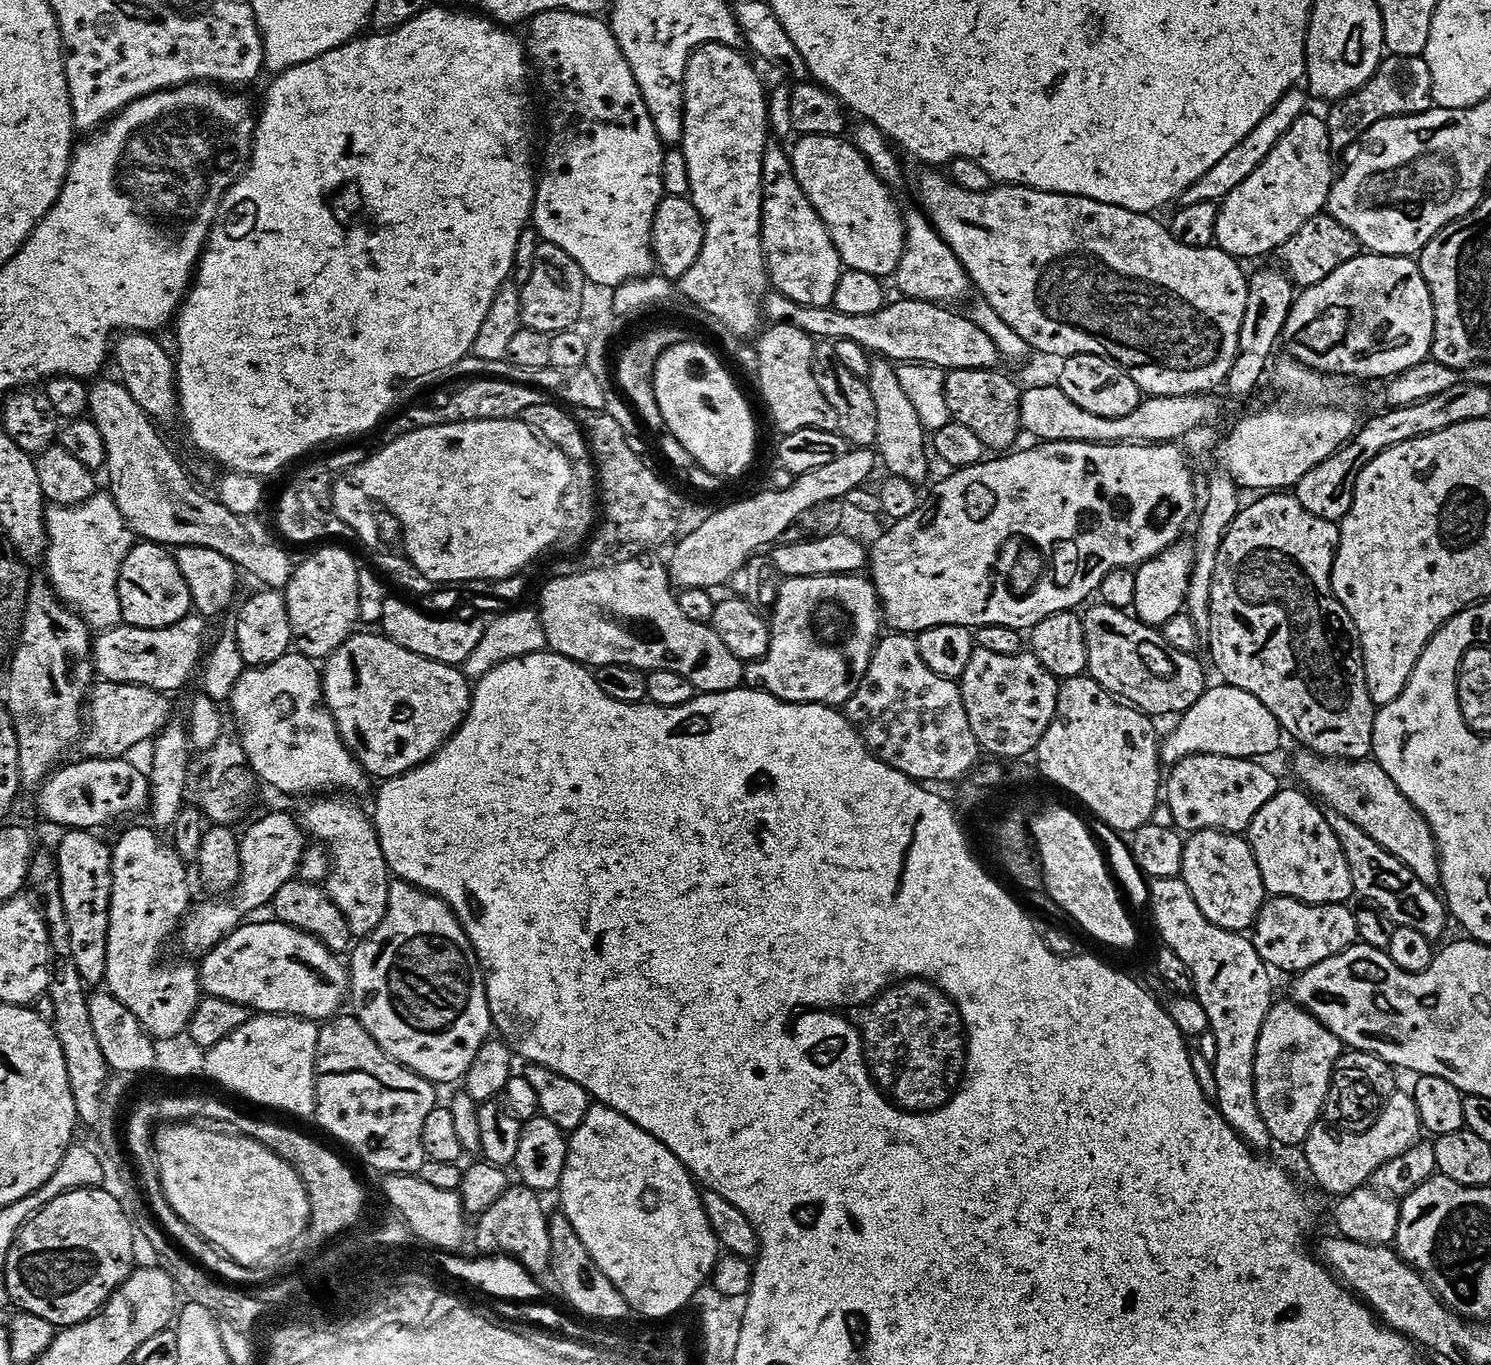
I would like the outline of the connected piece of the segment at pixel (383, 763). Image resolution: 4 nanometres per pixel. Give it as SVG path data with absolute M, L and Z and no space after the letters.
M383 634L377 636L349 635L335 649L336 652L322 668L324 701L336 719L341 737L349 749L358 751L358 759L369 773L383 778L405 776L412 768L419 768L432 759L452 733L460 727L472 707L473 689L459 672L459 667L439 659L427 660L412 648L403 648Z

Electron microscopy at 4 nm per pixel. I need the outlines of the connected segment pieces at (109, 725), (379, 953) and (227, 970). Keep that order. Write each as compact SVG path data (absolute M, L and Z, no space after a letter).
M118 684L104 688L97 694L90 710L90 746L94 750L106 746L104 754L107 759L123 759L134 744L148 739L151 741L169 727L167 724L172 716L172 704L164 697L167 695L163 691L138 684Z
M403 882L388 886L388 916L375 933L351 949L350 978L368 995L368 1005L358 1013L365 1030L376 1039L387 1056L403 1068L416 1072L437 1086L463 1081L478 1050L494 1032L484 974L466 943L456 913L443 900Z
M252 923L241 924L236 932L203 957L203 991L207 993L216 990L218 998L247 1006L252 1010L256 1008L256 1012L260 1014L268 1008L280 1008L280 1004L292 1004L296 1012L308 1012L308 1016L325 1016L325 1013L332 1012L333 1009L340 1012L344 1000L344 978L346 982L345 965L340 965L335 960L337 957L315 936L309 936L289 924Z

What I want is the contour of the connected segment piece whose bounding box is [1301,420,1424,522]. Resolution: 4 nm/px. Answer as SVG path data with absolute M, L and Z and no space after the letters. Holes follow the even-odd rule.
M1367 421L1365 426L1359 434L1350 443L1347 443L1335 455L1320 463L1319 466L1311 473L1303 478L1301 485L1303 487L1312 486L1305 490L1304 498L1302 497L1302 505L1308 513L1323 521L1338 522L1340 518L1344 517L1350 510L1352 504L1352 490L1356 490L1358 486L1358 475L1368 467L1373 460L1378 458L1386 449L1403 448L1407 445L1416 445L1416 443L1423 440L1421 434L1410 436L1410 438L1400 438L1394 440L1392 444L1384 444L1378 446L1372 442L1372 421ZM1359 436L1359 437L1358 437ZM1332 476L1340 476L1340 481Z

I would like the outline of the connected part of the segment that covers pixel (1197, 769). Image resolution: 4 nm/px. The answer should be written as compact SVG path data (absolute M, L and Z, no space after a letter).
M1188 754L1185 757L1173 770L1172 777L1166 780L1166 804L1168 800L1168 812L1177 824L1175 827L1184 834L1220 830L1220 827L1246 827L1255 818L1256 808L1252 804L1239 804L1232 800L1228 791L1232 787L1242 787L1244 780L1255 778L1255 770L1248 765L1251 763L1244 758L1219 754Z

